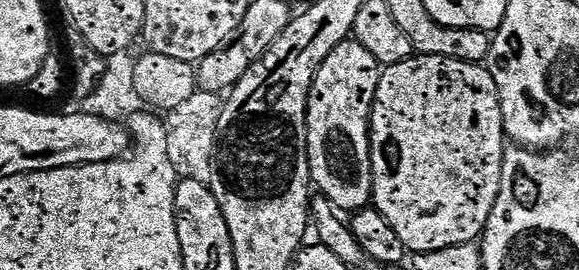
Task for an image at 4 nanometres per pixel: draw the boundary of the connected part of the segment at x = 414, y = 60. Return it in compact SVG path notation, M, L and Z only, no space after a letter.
M415 55L392 67L383 67L371 122L373 207L392 226L406 250L422 253L475 243L497 201L505 148L497 85L486 66L449 57Z

